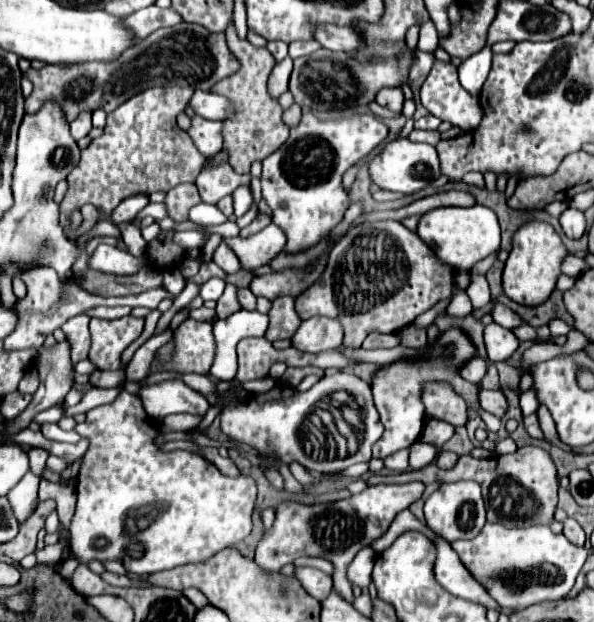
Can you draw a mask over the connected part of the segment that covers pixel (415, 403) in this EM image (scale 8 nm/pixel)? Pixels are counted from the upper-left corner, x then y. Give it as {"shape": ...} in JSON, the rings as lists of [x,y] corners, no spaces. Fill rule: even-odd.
{"shape":[[[449,329],[447,333],[443,333],[435,345],[427,345],[425,349],[425,355],[419,359],[419,361],[397,361],[395,365],[389,365],[389,367],[383,367],[379,369],[375,375],[373,375],[373,397],[375,397],[375,405],[377,405],[377,411],[379,411],[379,417],[381,417],[381,423],[385,427],[381,439],[373,445],[373,457],[375,459],[385,459],[389,455],[393,455],[395,451],[399,449],[405,449],[409,445],[413,445],[419,435],[421,435],[421,429],[423,429],[423,419],[425,419],[425,407],[421,403],[421,385],[425,381],[449,381],[453,385],[453,389],[473,407],[477,407],[481,411],[481,417],[487,425],[489,431],[497,433],[501,429],[501,419],[497,417],[491,417],[491,413],[483,413],[483,409],[479,407],[479,401],[477,401],[477,385],[471,385],[469,381],[461,379],[457,375],[459,367],[471,359],[475,355],[475,347],[471,345],[471,341],[465,337],[463,331],[459,329]]]}

